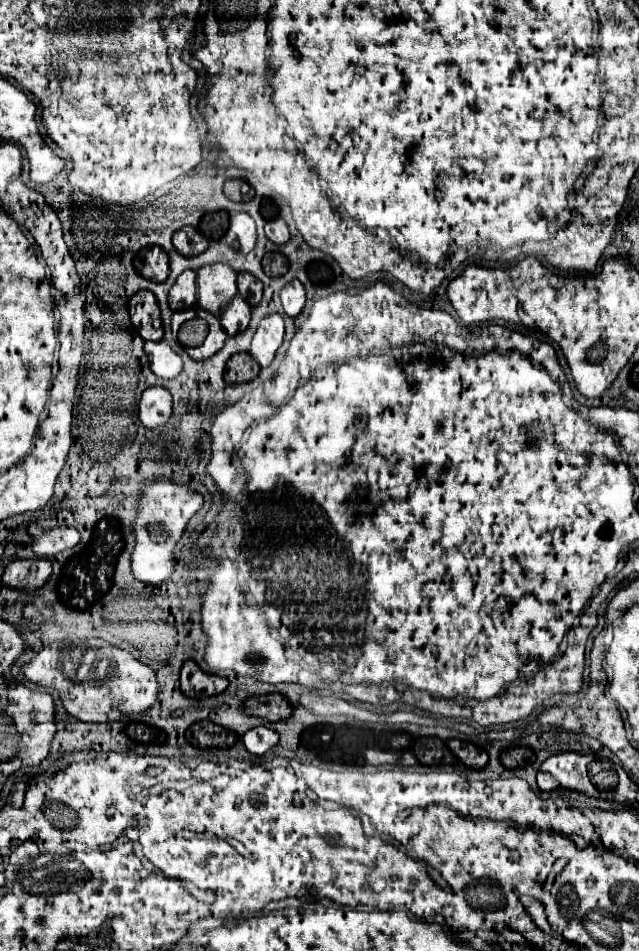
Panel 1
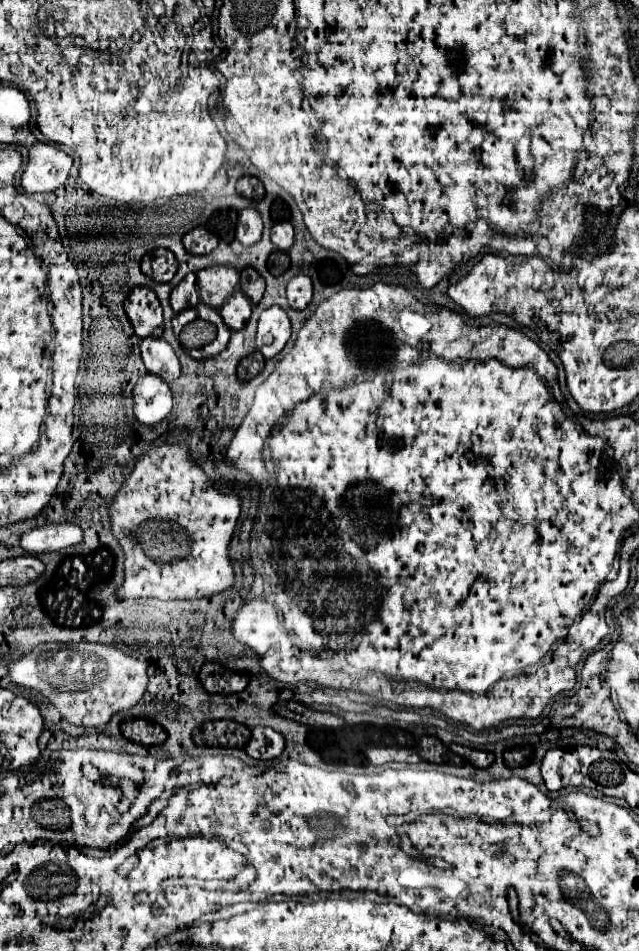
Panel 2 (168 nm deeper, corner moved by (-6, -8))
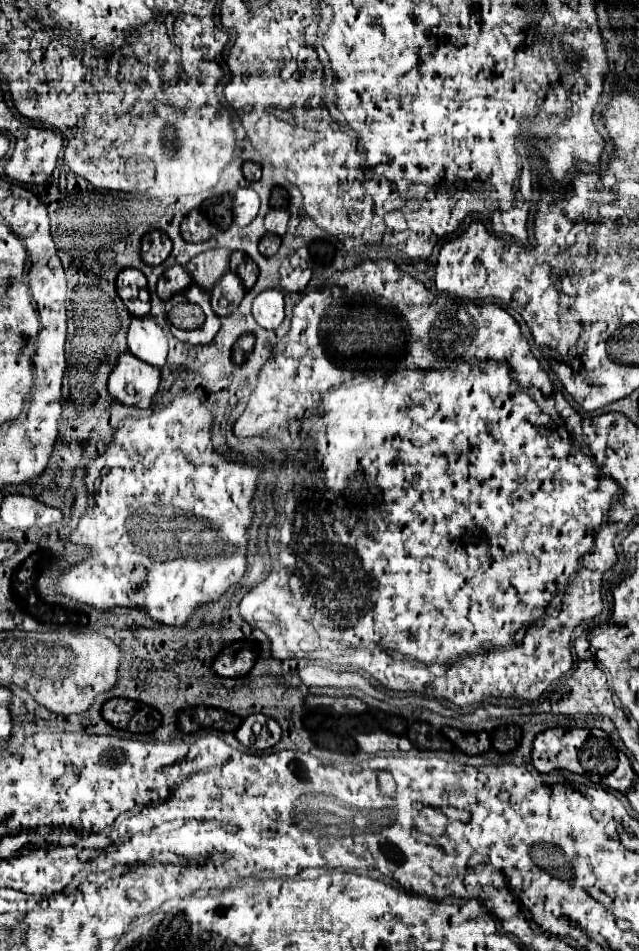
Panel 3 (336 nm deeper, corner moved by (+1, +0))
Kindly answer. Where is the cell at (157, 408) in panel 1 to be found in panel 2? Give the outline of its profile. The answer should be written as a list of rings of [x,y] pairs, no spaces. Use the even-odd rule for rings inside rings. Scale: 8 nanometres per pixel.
[[[147,375],[139,381],[133,391],[135,399],[135,417],[145,427],[155,427],[161,423],[173,409],[169,385],[155,375]]]

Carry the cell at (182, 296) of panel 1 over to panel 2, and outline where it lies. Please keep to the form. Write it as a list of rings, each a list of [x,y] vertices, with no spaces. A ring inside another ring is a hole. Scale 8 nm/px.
[[[189,273],[173,291],[171,291],[171,307],[175,313],[193,309],[199,303],[199,293],[197,293],[197,277]]]

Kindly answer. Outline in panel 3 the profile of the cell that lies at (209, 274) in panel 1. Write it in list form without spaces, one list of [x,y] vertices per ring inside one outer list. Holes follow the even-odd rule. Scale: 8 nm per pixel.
[[[214,247],[200,255],[196,255],[188,265],[188,273],[192,275],[192,281],[198,283],[202,289],[210,291],[214,283],[228,271],[230,261],[230,249],[226,247]]]

